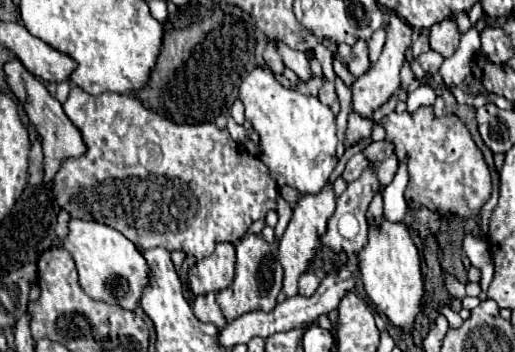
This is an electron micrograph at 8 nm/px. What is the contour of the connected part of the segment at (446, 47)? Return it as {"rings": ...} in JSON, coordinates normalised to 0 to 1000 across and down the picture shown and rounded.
{"rings":[[[864,54],[864,60],[852,60],[837,77],[837,94],[833,94],[833,116],[837,116],[837,139],[856,151],[860,162],[876,162],[883,151],[883,139],[891,134],[891,82],[887,82],[887,65]]]}

